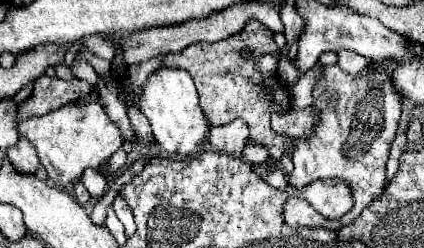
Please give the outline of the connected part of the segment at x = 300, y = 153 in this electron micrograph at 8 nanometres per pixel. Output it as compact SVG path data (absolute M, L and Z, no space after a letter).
M373 63L373 71L369 71L369 77L365 79L353 79L337 65L323 69L323 77L313 91L313 107L321 111L321 123L313 137L307 141L295 141L295 169L289 177L289 185L293 189L303 189L317 179L341 179L353 187L355 205L335 221L321 219L319 227L337 231L345 223L351 223L359 217L365 205L381 195L385 187L385 163L401 115L401 99L397 99L397 91L389 87L389 71L393 71L395 65L397 63Z

